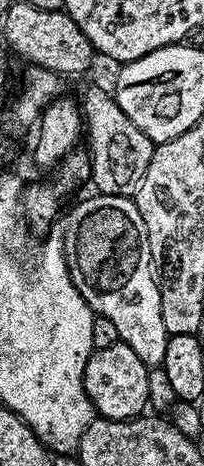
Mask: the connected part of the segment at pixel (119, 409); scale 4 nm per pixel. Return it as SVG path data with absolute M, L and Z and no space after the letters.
M119 340L113 347L95 349L89 363L85 363L83 386L96 414L118 421L140 416L149 405L148 368L145 363L141 363L141 359L137 359L133 347L129 347L124 341Z

